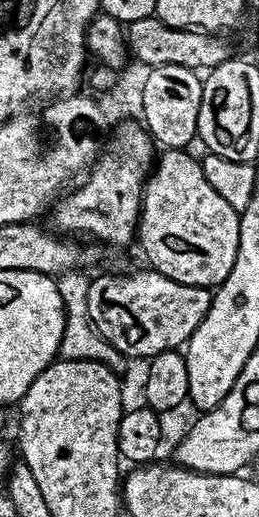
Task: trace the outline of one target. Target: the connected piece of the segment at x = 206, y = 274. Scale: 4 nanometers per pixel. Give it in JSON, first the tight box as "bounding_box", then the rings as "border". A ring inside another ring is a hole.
{"bounding_box":[136,149,239,288],"border":[[[188,149],[165,150],[156,159],[151,173],[145,179],[145,190],[141,193],[141,217],[137,220],[136,241],[141,241],[141,250],[152,269],[163,276],[175,280],[179,284],[191,284],[216,288],[227,280],[227,272],[235,268],[235,256],[239,252],[239,211],[231,208],[211,184],[207,184],[207,176],[203,176],[200,161],[189,155]]]}

